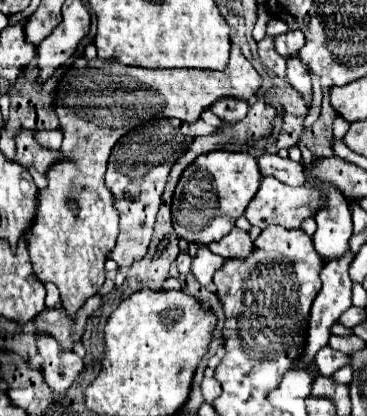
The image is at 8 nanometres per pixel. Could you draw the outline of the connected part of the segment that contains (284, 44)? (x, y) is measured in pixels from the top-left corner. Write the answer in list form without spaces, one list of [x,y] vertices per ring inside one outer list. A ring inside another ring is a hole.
[[[289,30],[275,38],[275,48],[283,58],[297,56],[297,52],[301,50],[303,44],[305,44],[305,36],[301,30]]]

